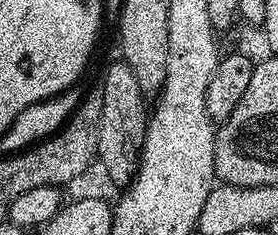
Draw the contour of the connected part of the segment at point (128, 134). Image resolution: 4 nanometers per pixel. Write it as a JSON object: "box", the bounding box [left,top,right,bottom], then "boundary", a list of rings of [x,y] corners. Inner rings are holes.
{"box":[97,61,147,185],"boundary":[[[116,61],[105,71],[105,84],[100,88],[103,93],[103,117],[99,117],[99,145],[97,159],[105,166],[113,183],[128,185],[137,174],[137,164],[141,158],[141,146],[145,140],[147,122],[147,96],[142,91],[135,73],[123,61]]]}

